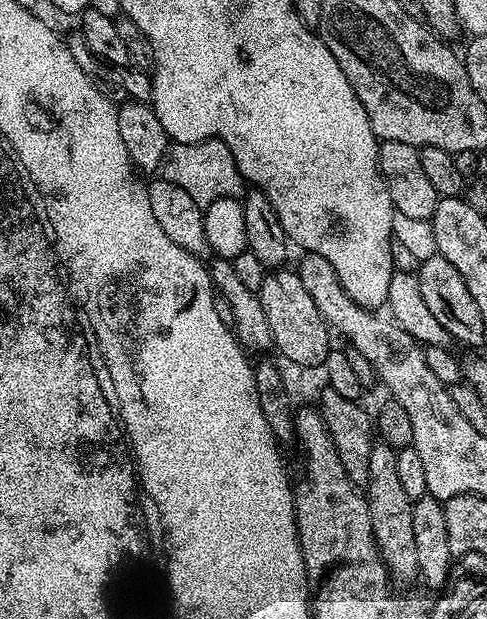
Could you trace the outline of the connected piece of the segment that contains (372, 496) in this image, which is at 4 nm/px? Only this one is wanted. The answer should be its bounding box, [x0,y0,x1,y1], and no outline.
[364,442,419,580]

